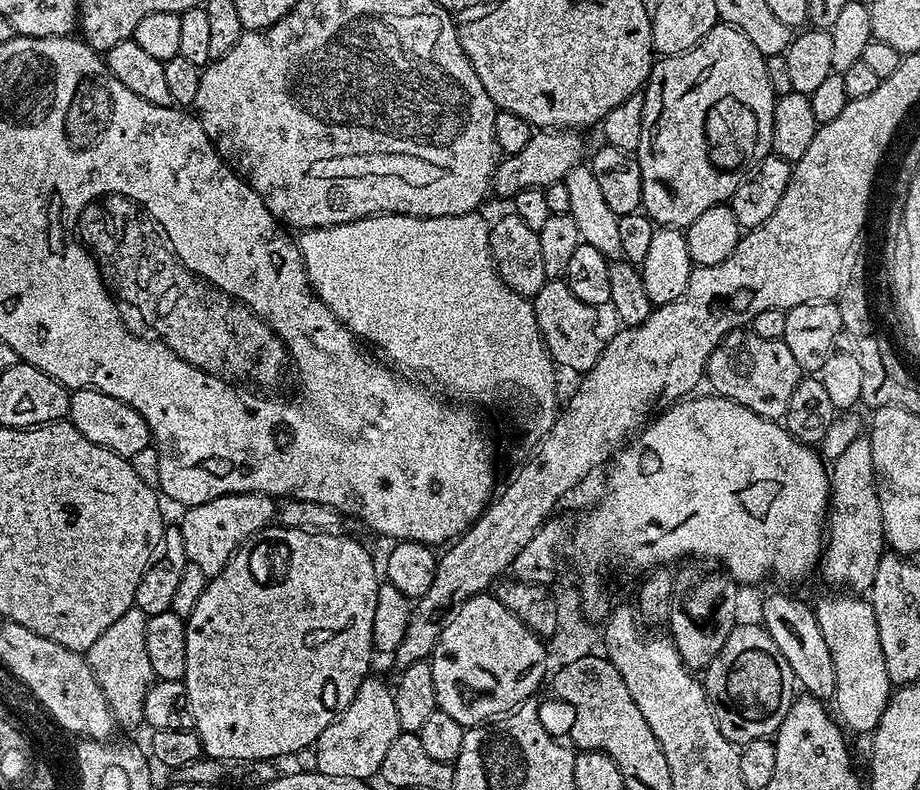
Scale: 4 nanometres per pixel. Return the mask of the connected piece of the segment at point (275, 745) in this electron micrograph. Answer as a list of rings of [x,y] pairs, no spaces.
[[[279,526],[267,529],[266,536],[277,540],[282,547],[288,548],[286,555],[288,567],[283,573],[281,584],[263,584],[256,580],[256,572],[252,569],[252,555],[260,544],[259,535],[252,536],[236,553],[226,562],[226,566],[217,576],[209,579],[206,590],[202,590],[202,598],[198,598],[198,606],[186,617],[186,698],[188,708],[192,711],[194,731],[200,737],[203,755],[209,760],[223,760],[225,762],[239,762],[242,758],[262,758],[263,760],[276,760],[280,756],[299,754],[311,749],[316,740],[326,730],[326,726],[333,724],[350,706],[358,686],[369,675],[374,657],[372,646],[372,627],[374,626],[374,602],[378,602],[378,590],[382,580],[378,575],[378,564],[372,561],[372,556],[356,540],[348,536],[340,536],[336,532],[303,532],[290,530]]]

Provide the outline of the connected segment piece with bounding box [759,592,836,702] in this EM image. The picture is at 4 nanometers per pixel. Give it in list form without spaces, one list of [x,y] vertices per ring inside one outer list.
[[[772,592],[761,602],[760,616],[763,628],[774,638],[774,646],[778,646],[782,658],[790,662],[797,685],[816,700],[831,701],[836,695],[834,658],[830,658],[830,646],[826,646],[826,638],[822,638],[815,611],[784,592]]]

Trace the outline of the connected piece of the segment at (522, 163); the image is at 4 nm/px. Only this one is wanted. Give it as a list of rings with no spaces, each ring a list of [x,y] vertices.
[[[536,130],[533,131],[530,142],[526,142],[518,154],[504,156],[492,173],[491,191],[500,196],[515,198],[519,192],[527,188],[549,188],[552,184],[563,181],[567,172],[581,161],[584,156],[584,140],[576,130]]]

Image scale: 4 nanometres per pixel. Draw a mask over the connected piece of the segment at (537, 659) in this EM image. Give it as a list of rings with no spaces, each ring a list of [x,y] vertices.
[[[495,595],[470,597],[448,619],[448,625],[442,630],[430,657],[437,709],[450,714],[454,722],[465,726],[479,726],[503,717],[519,708],[521,704],[531,701],[536,687],[543,680],[545,683],[550,672],[548,656],[544,653],[544,644],[545,641],[535,636],[510,610],[506,610],[506,606],[502,606],[502,602],[498,602]]]

